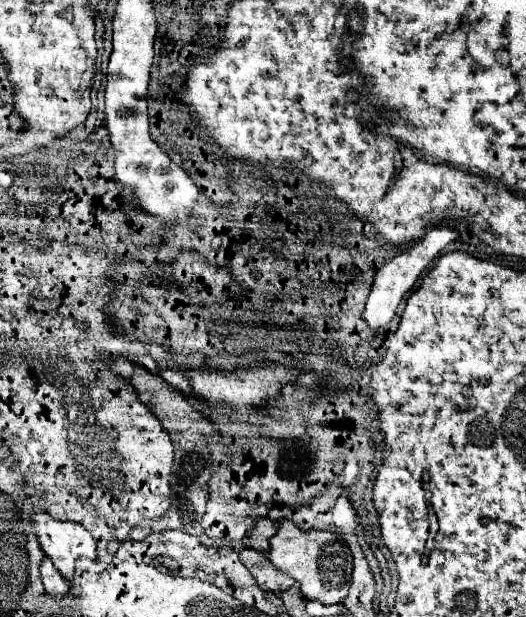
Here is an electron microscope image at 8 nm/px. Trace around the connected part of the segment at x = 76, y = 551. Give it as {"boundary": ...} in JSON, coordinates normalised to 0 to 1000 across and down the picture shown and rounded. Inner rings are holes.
{"boundary":[[[72,830],[61,843],[80,891],[114,924],[122,940],[137,947],[144,908],[156,901],[183,908],[183,878],[175,875],[171,862],[148,846],[103,843],[87,830]]]}

